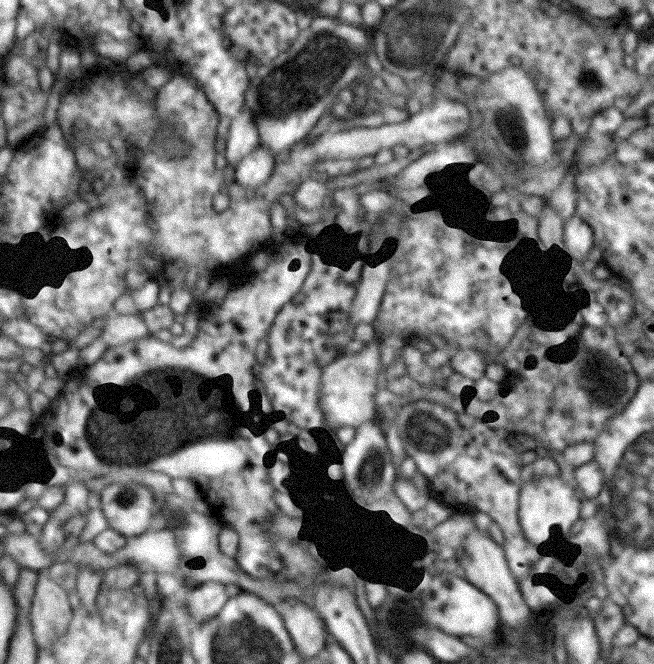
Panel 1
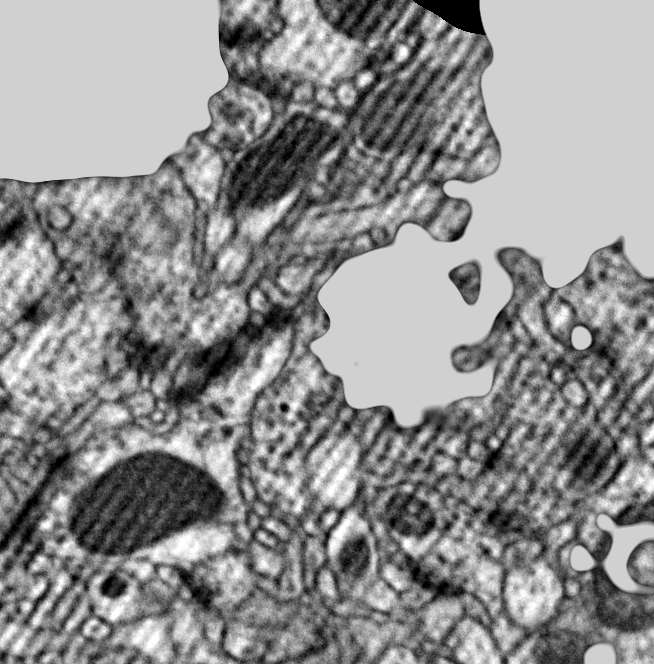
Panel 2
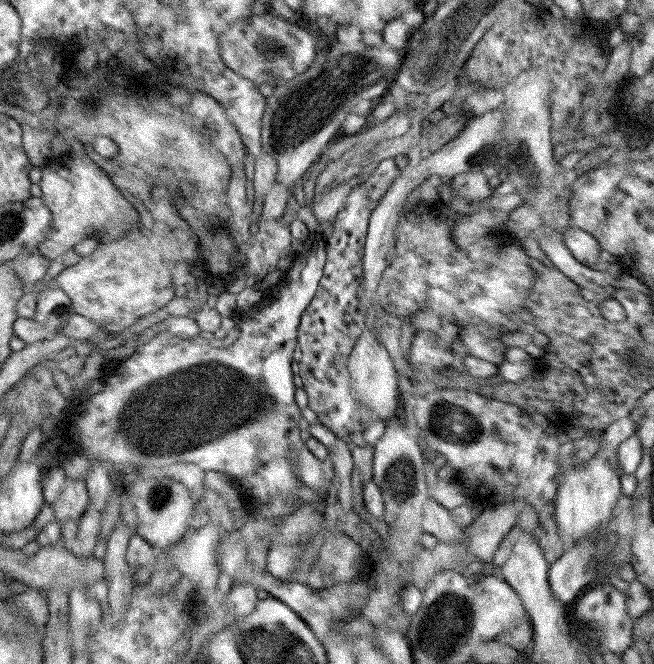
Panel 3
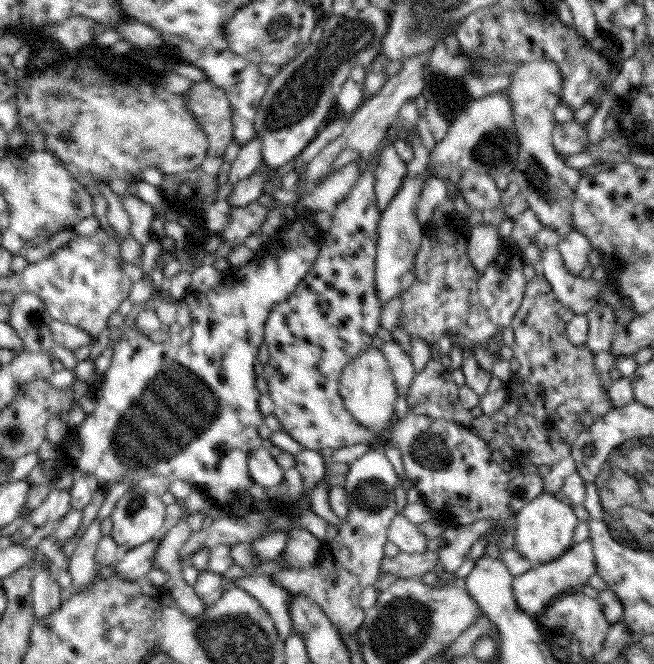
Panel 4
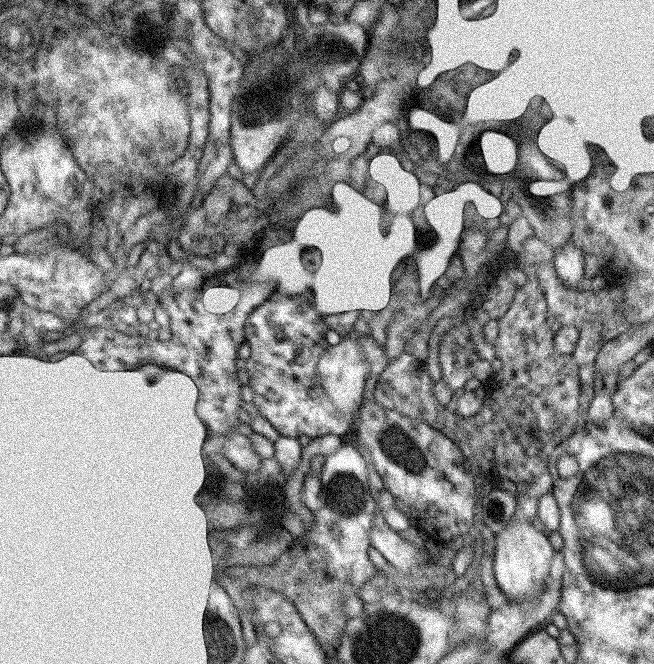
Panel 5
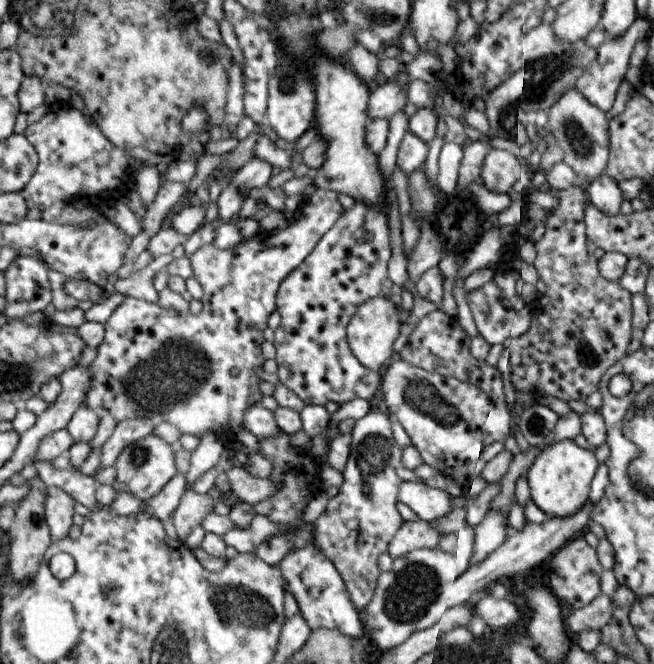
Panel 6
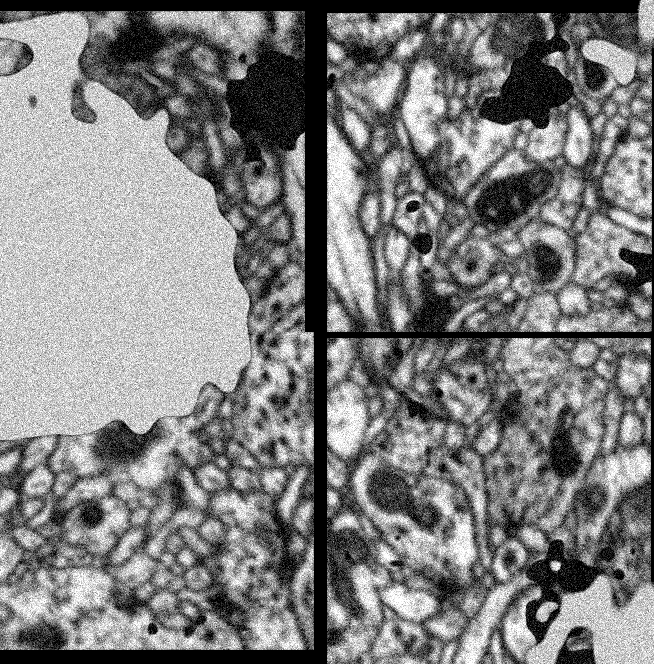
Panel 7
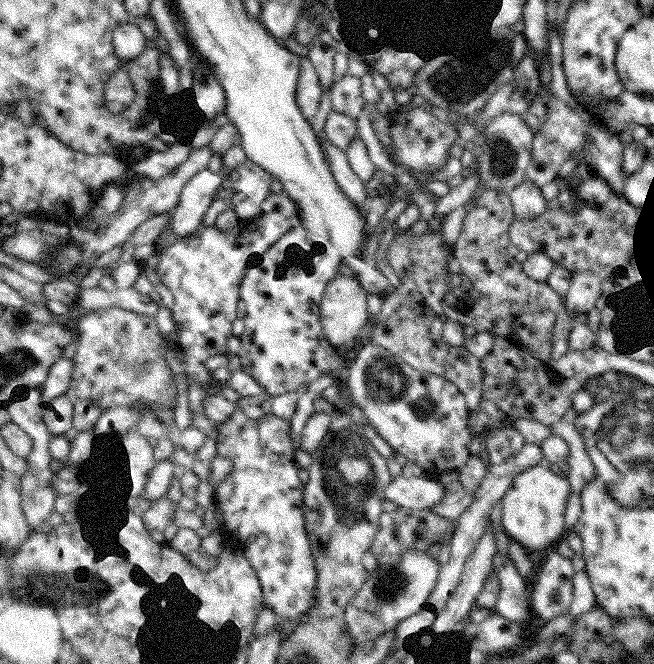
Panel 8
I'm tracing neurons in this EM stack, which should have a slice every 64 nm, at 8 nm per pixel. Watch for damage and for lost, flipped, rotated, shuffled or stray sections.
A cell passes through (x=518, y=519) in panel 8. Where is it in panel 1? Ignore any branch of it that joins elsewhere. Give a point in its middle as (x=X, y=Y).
(x=549, y=506)

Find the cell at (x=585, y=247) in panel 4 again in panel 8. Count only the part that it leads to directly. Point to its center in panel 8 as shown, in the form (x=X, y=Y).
(x=528, y=201)

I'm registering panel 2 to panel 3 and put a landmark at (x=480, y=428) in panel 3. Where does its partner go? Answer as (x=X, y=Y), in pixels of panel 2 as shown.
(x=432, y=522)

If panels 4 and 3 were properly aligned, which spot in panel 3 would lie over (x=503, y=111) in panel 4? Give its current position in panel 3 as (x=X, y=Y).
(x=503, y=120)

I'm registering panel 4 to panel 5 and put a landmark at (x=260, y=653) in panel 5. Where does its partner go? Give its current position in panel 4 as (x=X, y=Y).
(x=296, y=656)

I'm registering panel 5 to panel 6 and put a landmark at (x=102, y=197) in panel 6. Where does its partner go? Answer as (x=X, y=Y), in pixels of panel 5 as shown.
(x=75, y=232)

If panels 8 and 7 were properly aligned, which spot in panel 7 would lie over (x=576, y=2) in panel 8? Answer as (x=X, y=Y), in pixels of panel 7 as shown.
(x=619, y=141)

